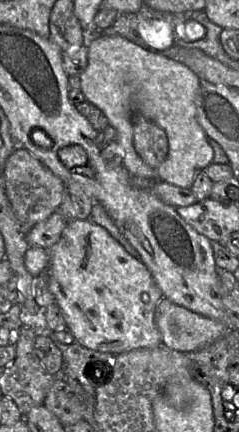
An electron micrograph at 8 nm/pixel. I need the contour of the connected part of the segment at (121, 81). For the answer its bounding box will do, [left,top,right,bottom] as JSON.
[80,35,214,188]

